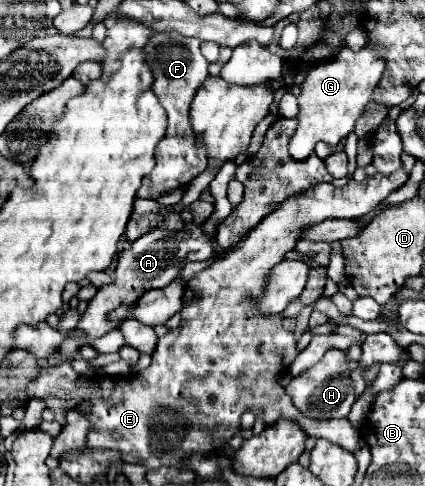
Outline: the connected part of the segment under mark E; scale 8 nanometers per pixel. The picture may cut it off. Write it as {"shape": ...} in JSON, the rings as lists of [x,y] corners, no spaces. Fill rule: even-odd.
{"shape":[[[401,168],[391,176],[367,176],[363,182],[351,180],[343,188],[335,188],[331,182],[315,184],[315,188],[295,194],[287,198],[275,212],[265,216],[251,232],[245,232],[223,256],[215,258],[215,262],[193,274],[187,282],[187,302],[181,310],[181,324],[175,330],[169,330],[165,336],[157,340],[153,362],[147,370],[139,372],[137,376],[121,378],[93,378],[87,386],[77,386],[79,374],[71,368],[69,362],[59,366],[43,368],[41,374],[29,382],[27,396],[29,398],[45,398],[47,408],[55,410],[55,420],[65,424],[65,412],[75,408],[81,400],[89,400],[93,404],[93,414],[87,414],[91,422],[91,430],[87,434],[87,448],[109,448],[119,450],[123,462],[131,464],[145,464],[149,470],[159,466],[175,466],[179,468],[181,462],[191,454],[213,454],[215,446],[229,442],[233,434],[239,430],[239,418],[245,410],[253,410],[255,416],[261,416],[267,424],[273,424],[279,416],[287,420],[297,420],[303,424],[308,437],[325,438],[331,444],[339,444],[341,448],[353,452],[359,446],[359,432],[353,424],[343,420],[307,420],[285,394],[283,386],[277,384],[277,378],[287,370],[287,366],[297,356],[297,338],[293,332],[283,328],[283,316],[263,316],[259,308],[255,308],[253,298],[265,292],[265,280],[275,264],[279,264],[289,250],[295,248],[297,240],[311,224],[319,224],[327,218],[361,218],[367,212],[375,210],[375,206],[385,200],[395,188],[399,188],[409,174]]]}

